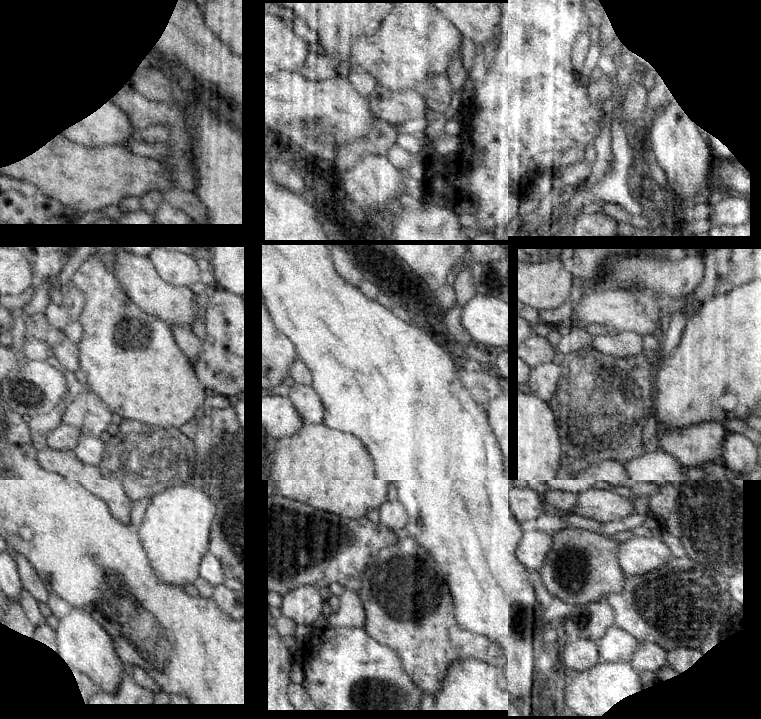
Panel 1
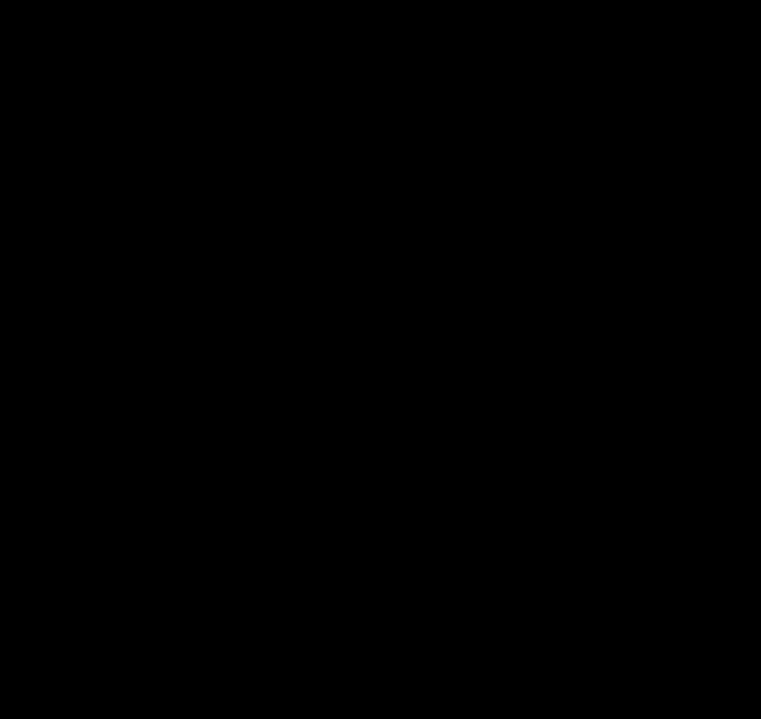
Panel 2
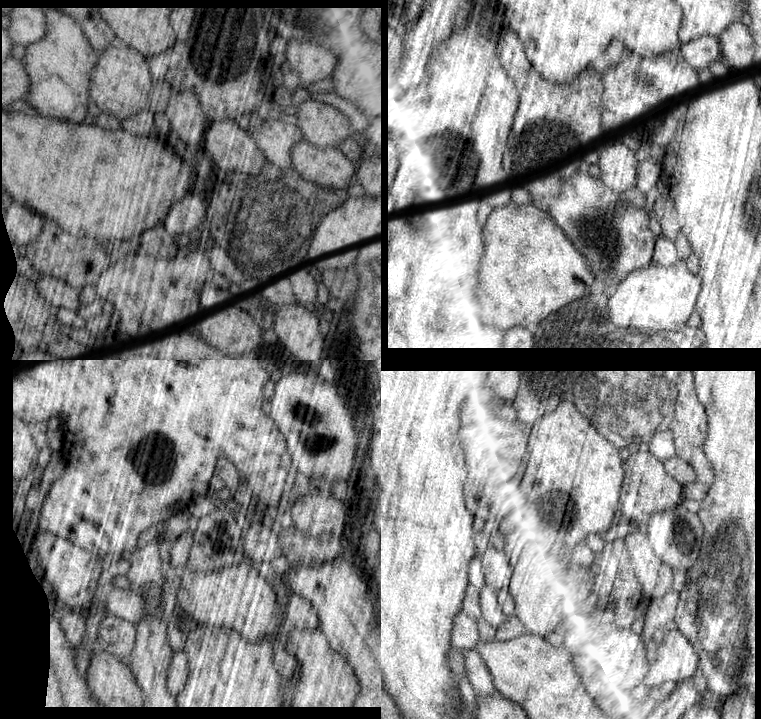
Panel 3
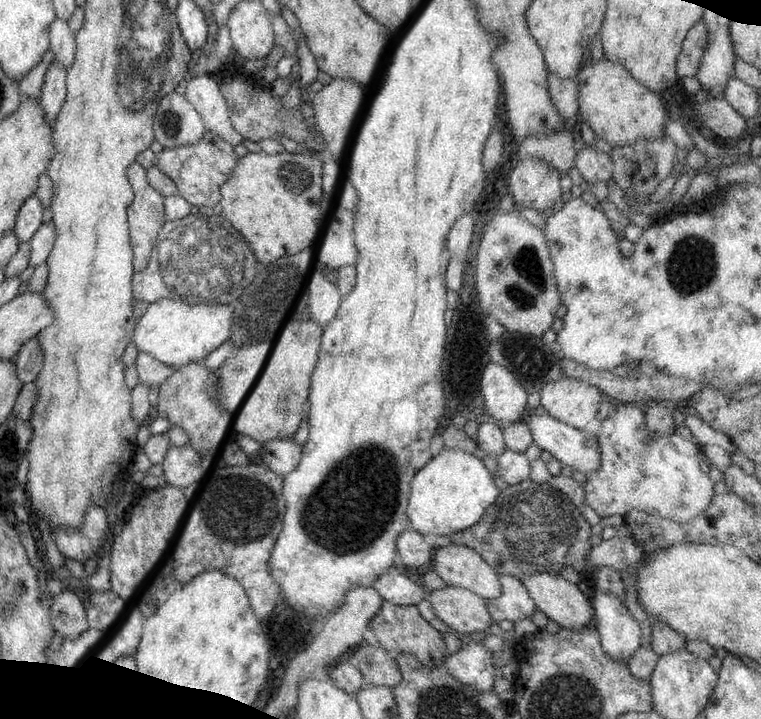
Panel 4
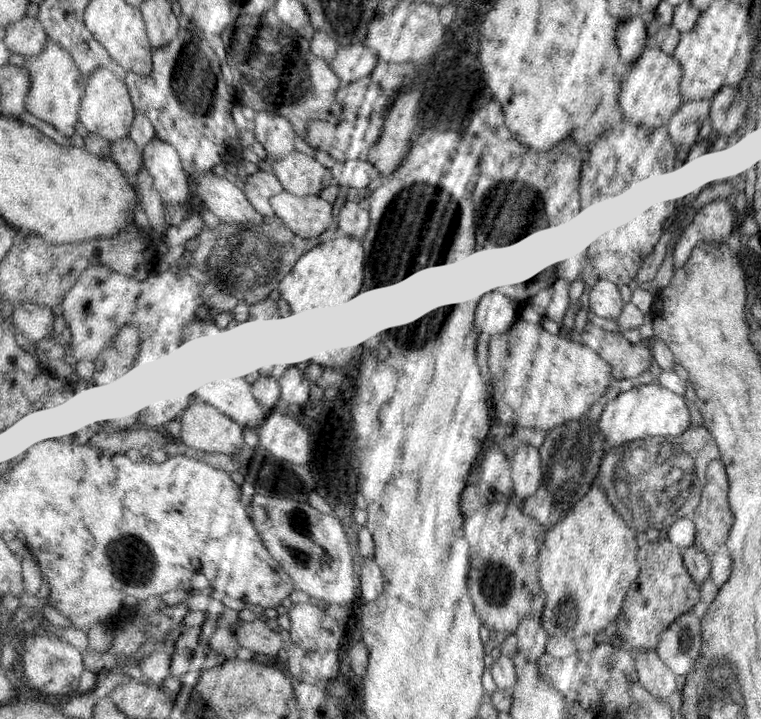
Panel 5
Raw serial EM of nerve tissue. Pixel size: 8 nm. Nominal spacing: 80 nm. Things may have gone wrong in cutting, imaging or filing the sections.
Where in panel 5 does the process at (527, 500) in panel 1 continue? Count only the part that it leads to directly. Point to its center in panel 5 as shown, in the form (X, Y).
(354, 220)

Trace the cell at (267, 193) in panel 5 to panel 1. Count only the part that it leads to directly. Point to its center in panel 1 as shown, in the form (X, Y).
(653, 475)

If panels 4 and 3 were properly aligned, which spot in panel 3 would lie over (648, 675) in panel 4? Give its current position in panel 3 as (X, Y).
(153, 90)

